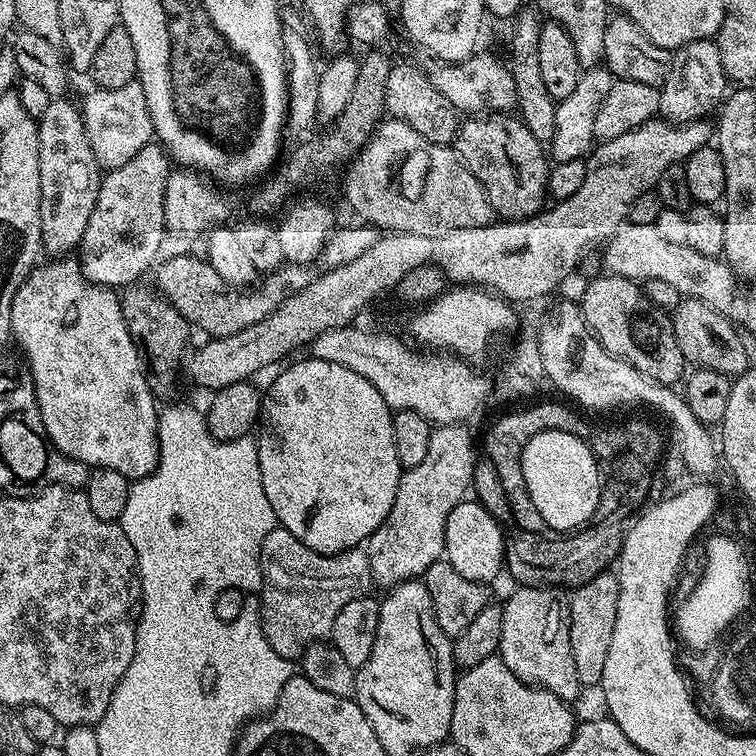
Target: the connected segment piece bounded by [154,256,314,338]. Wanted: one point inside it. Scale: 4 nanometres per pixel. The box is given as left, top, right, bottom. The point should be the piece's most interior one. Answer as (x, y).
(193, 286)

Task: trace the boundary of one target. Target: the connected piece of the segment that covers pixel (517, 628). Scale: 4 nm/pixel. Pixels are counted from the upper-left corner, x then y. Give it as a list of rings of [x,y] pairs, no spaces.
[[[520,588],[502,604],[502,638],[499,655],[523,684],[545,688],[550,694],[572,702],[582,691],[578,670],[574,670],[574,654],[570,654],[570,610],[568,600],[548,588]]]

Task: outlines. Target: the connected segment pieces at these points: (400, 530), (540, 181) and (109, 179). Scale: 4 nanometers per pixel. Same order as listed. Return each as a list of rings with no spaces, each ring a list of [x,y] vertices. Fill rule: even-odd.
[[[442,424],[433,427],[425,460],[401,475],[390,514],[386,514],[382,526],[378,526],[366,542],[373,585],[381,584],[384,590],[391,590],[397,584],[423,577],[434,562],[442,559],[446,518],[450,518],[450,510],[469,495],[477,459],[478,448],[472,445],[468,426]]]
[[[506,112],[467,117],[456,132],[453,145],[460,160],[479,179],[497,217],[527,220],[543,209],[550,171],[547,159],[545,162],[543,158],[546,150],[519,117]]]
[[[153,142],[142,146],[130,162],[103,173],[98,202],[94,202],[94,214],[86,222],[86,234],[78,249],[80,269],[89,282],[120,290],[135,285],[143,277],[140,275],[157,263],[166,237],[164,187],[169,171],[168,153]]]

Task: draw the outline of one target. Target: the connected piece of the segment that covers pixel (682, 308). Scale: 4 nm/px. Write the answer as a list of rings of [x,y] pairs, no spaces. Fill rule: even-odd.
[[[691,298],[681,299],[676,311],[671,313],[674,338],[678,338],[678,350],[682,350],[685,361],[691,362],[696,368],[709,368],[722,375],[735,378],[750,366],[748,352],[740,341],[740,336],[732,321],[727,320],[718,310],[706,306],[706,302]]]

